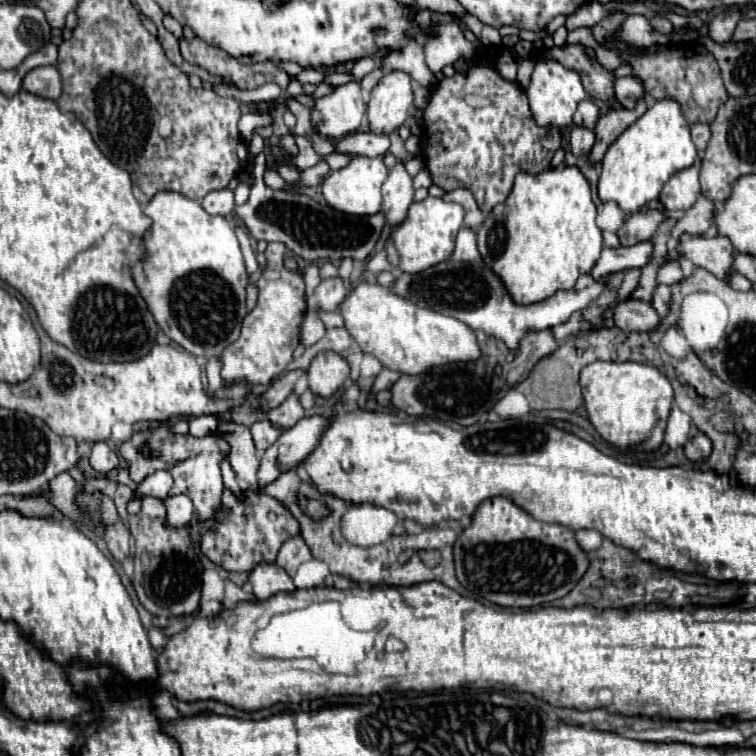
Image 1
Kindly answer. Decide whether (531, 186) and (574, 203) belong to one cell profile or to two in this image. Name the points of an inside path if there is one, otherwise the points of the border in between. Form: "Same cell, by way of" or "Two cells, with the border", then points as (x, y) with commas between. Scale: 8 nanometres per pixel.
Same cell, by way of (568, 205)

